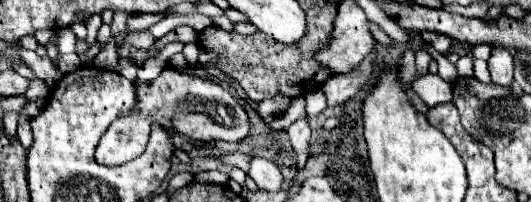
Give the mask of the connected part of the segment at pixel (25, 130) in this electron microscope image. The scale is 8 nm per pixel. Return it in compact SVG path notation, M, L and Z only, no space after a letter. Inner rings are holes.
M30 121L25 122L17 127L17 136L24 148L28 150L33 142L33 134L30 126Z

